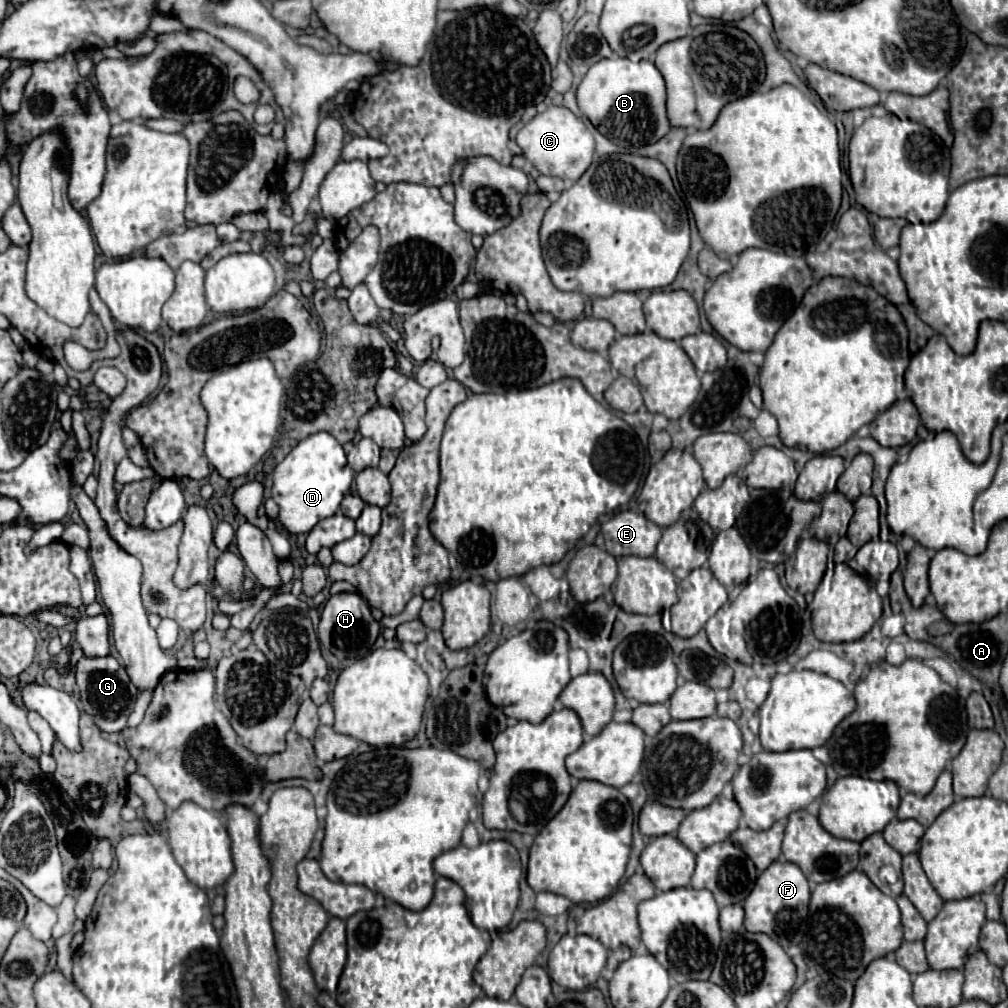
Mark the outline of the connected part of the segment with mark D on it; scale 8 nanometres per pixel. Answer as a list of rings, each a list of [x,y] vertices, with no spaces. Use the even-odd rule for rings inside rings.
[[[316,433],[306,437],[304,441],[300,441],[286,457],[282,463],[276,465],[274,473],[272,473],[272,499],[278,503],[280,507],[280,515],[278,519],[282,521],[282,525],[290,531],[290,533],[310,533],[314,529],[314,525],[326,517],[332,517],[336,513],[336,509],[340,507],[342,497],[350,491],[352,485],[352,477],[354,471],[348,467],[346,463],[346,455],[342,445],[330,435],[330,433]]]

